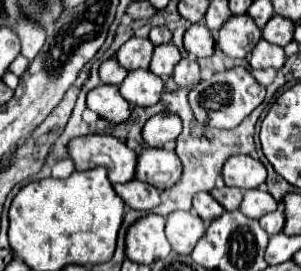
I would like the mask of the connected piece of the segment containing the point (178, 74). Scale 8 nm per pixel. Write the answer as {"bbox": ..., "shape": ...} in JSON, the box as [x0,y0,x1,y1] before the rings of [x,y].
{"bbox":[172,58,200,88],"shape":[[[182,58],[178,62],[178,66],[174,68],[174,74],[172,74],[174,82],[180,86],[180,88],[190,88],[190,86],[196,86],[200,82],[200,68],[196,64],[194,58]]]}

